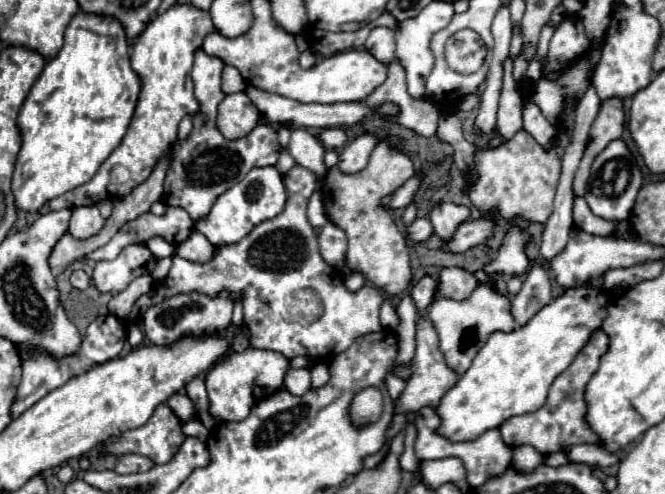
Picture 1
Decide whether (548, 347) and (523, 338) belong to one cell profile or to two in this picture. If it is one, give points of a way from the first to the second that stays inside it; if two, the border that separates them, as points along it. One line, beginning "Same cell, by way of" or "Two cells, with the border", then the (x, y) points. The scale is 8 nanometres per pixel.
Same cell, by way of (536, 339)

